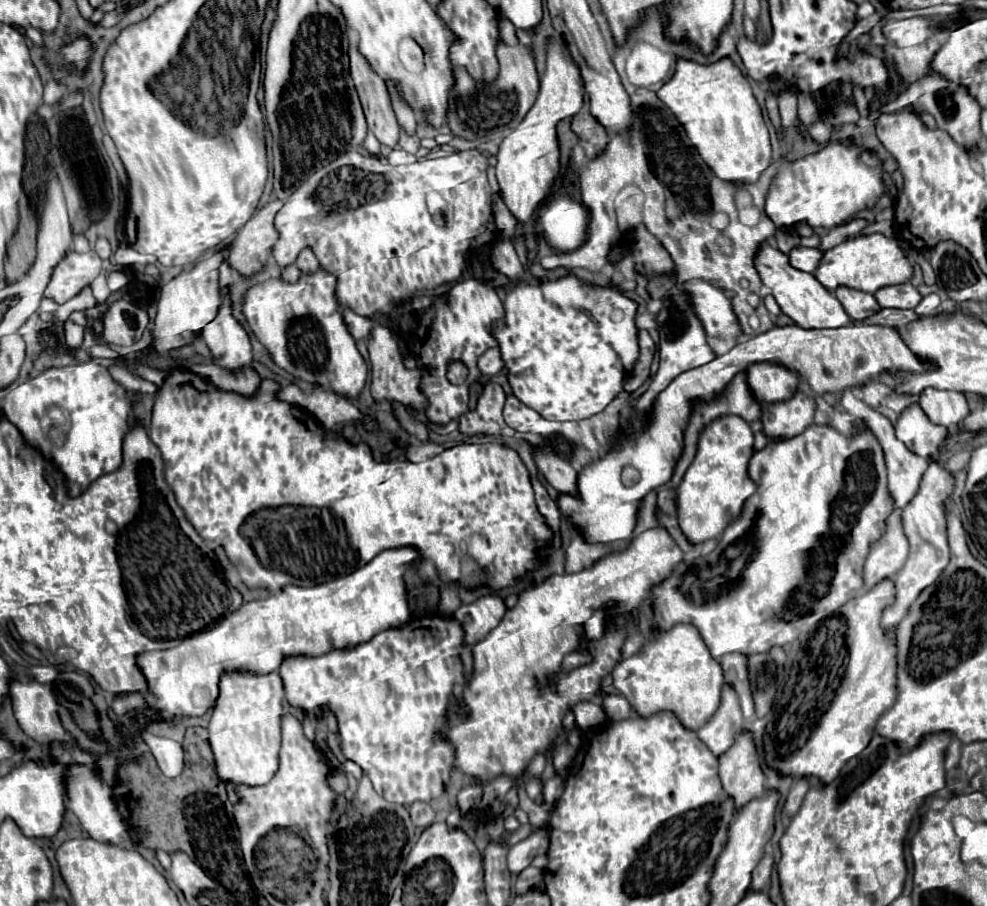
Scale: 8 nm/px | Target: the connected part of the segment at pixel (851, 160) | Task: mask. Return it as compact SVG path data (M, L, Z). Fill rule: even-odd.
M831 142L821 152L811 154L811 156L805 156L801 160L795 160L791 164L791 168L793 168L793 176L779 176L777 174L773 178L773 184L769 188L767 202L765 202L765 212L767 212L767 216L771 218L771 222L777 228L789 228L791 230L799 222L809 224L811 228L817 228L817 226L833 228L833 226L843 224L855 212L859 212L863 208L871 208L875 204L875 200L883 194L881 166L879 166L877 156L871 154L871 152L859 154L859 150L855 146Z

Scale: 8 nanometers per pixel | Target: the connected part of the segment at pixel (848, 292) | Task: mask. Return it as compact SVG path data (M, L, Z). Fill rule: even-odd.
M837 288L835 292L837 300L843 304L845 312L849 312L849 316L857 322L867 320L871 314L879 312L881 306L875 300L873 294L861 292L861 290L853 290L853 288Z

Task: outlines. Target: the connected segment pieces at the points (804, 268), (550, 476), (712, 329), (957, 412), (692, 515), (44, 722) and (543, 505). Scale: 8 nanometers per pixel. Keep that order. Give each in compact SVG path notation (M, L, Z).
M793 248L789 252L789 264L801 272L815 272L823 252L819 248Z
M547 446L545 452L541 450L533 450L535 454L535 462L539 466L539 470L543 472L543 476L547 478L547 482L559 492L559 494L569 494L573 498L579 498L579 490L577 490L577 480L575 480L575 470L573 466L555 456L553 450Z
M689 280L683 284L683 292L689 296L691 306L709 336L723 340L735 340L741 336L731 302L721 290L701 280Z
M925 388L925 392L919 396L919 406L933 424L947 428L959 424L969 414L965 394L937 388Z
M721 416L703 428L697 454L677 488L677 520L691 544L701 544L709 538L719 540L723 530L741 516L745 500L757 488L747 476L751 456L753 432L739 416Z
M13 680L9 694L13 700L15 718L31 738L47 744L49 740L63 740L67 736L57 714L59 702L51 684L23 684Z
M535 474L531 476L531 484L533 484L533 490L535 490L537 508L539 508L539 512L549 520L549 526L551 526L551 528L553 528L553 532L555 532L553 550L557 550L557 548L559 548L559 544L561 544L561 538L559 538L559 518L561 518L559 508L557 508L557 504L549 498L549 494L547 494L545 486L537 480L537 476L535 476Z

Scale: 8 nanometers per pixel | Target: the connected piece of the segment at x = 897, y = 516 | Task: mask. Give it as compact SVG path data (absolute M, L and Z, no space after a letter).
M895 510L887 518L887 532L877 544L871 544L871 552L863 566L863 590L869 592L879 582L893 578L905 564L907 552L909 544L901 532L901 510Z

